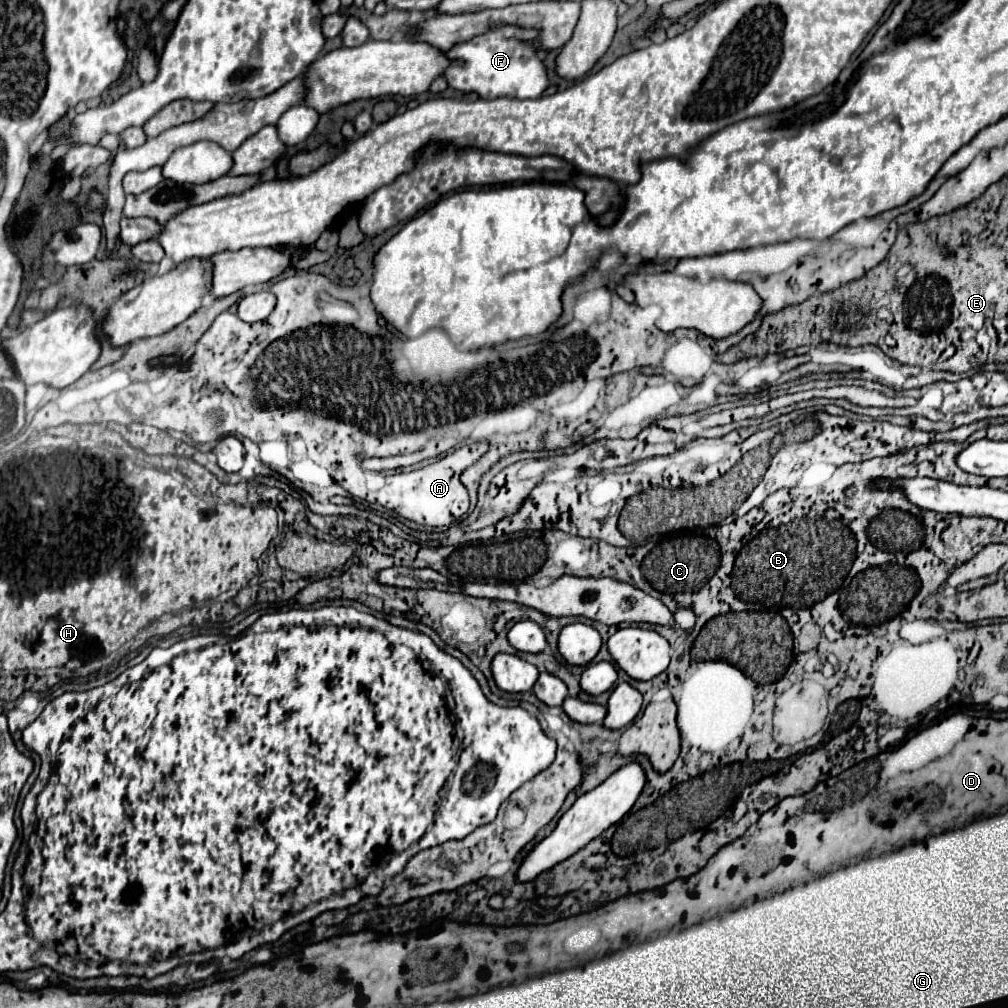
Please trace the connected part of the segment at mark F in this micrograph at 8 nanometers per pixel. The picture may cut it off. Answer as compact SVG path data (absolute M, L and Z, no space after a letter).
M506 25L502 29L492 29L472 41L460 43L448 51L450 59L462 59L464 67L446 69L446 81L452 89L464 93L478 93L482 99L536 99L548 87L548 75L544 63L536 57L536 49L524 45L524 41L534 39L538 33L534 29L518 29L514 25Z

